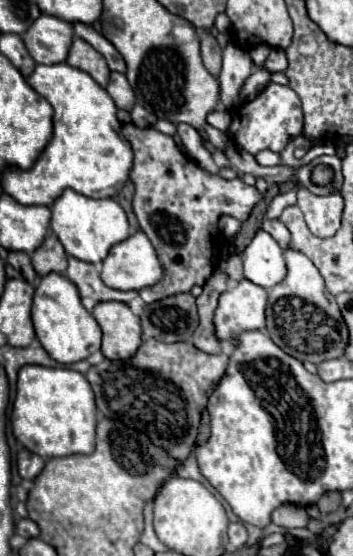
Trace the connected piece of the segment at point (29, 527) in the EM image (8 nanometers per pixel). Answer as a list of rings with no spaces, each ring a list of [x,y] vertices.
[[[23,518],[17,522],[17,534],[25,536],[25,538],[37,538],[39,536],[39,526],[29,520],[29,518]]]

